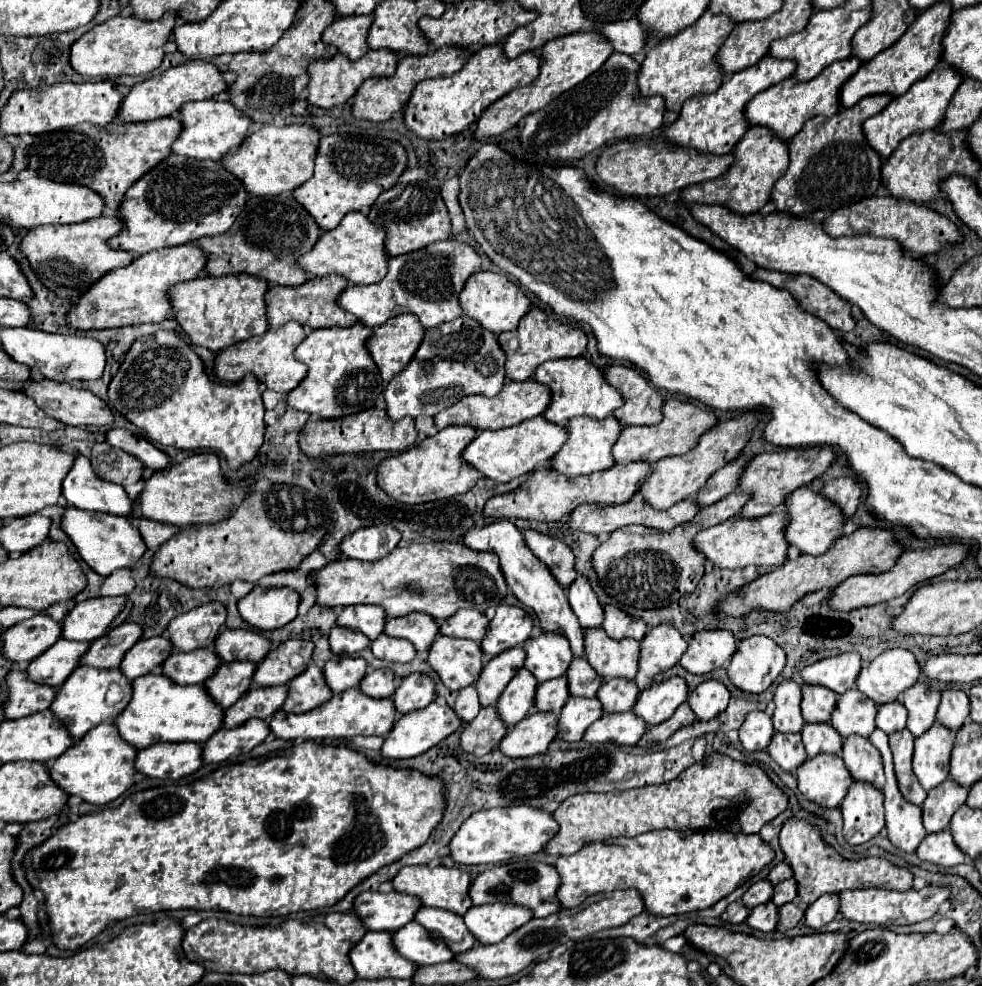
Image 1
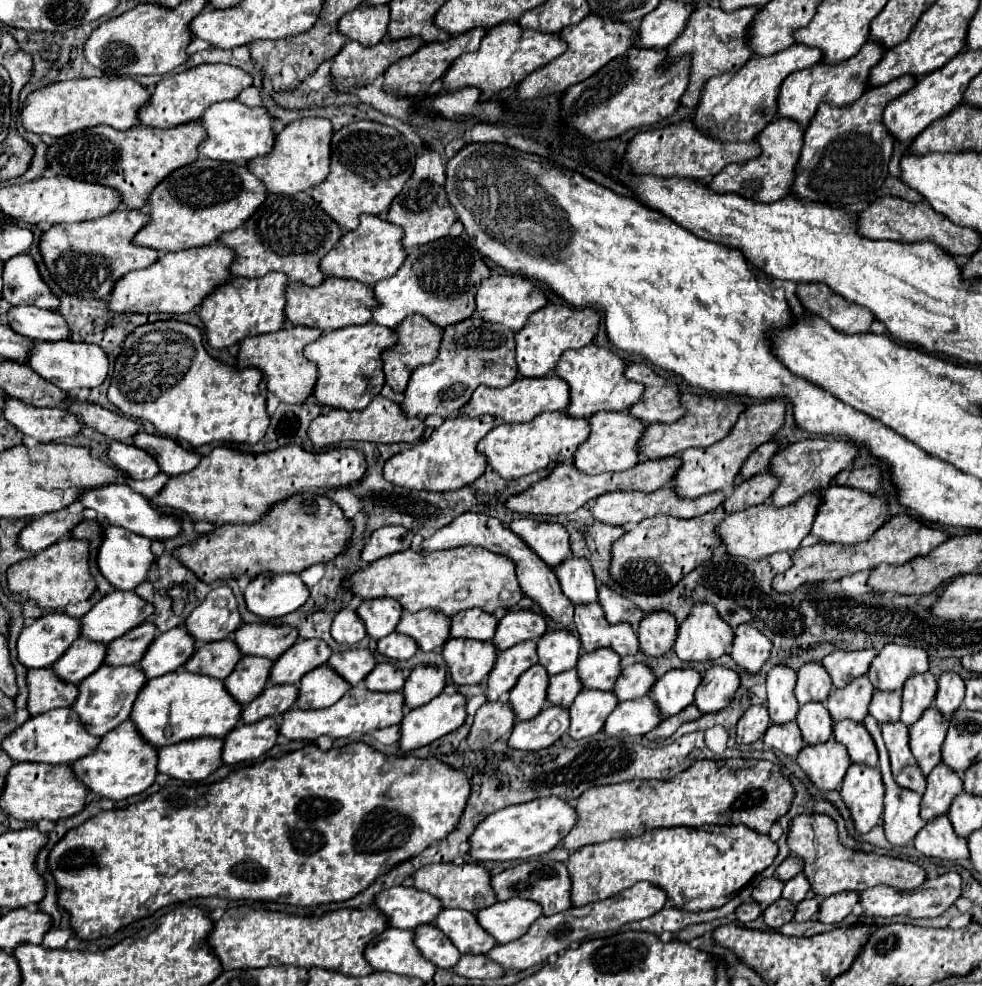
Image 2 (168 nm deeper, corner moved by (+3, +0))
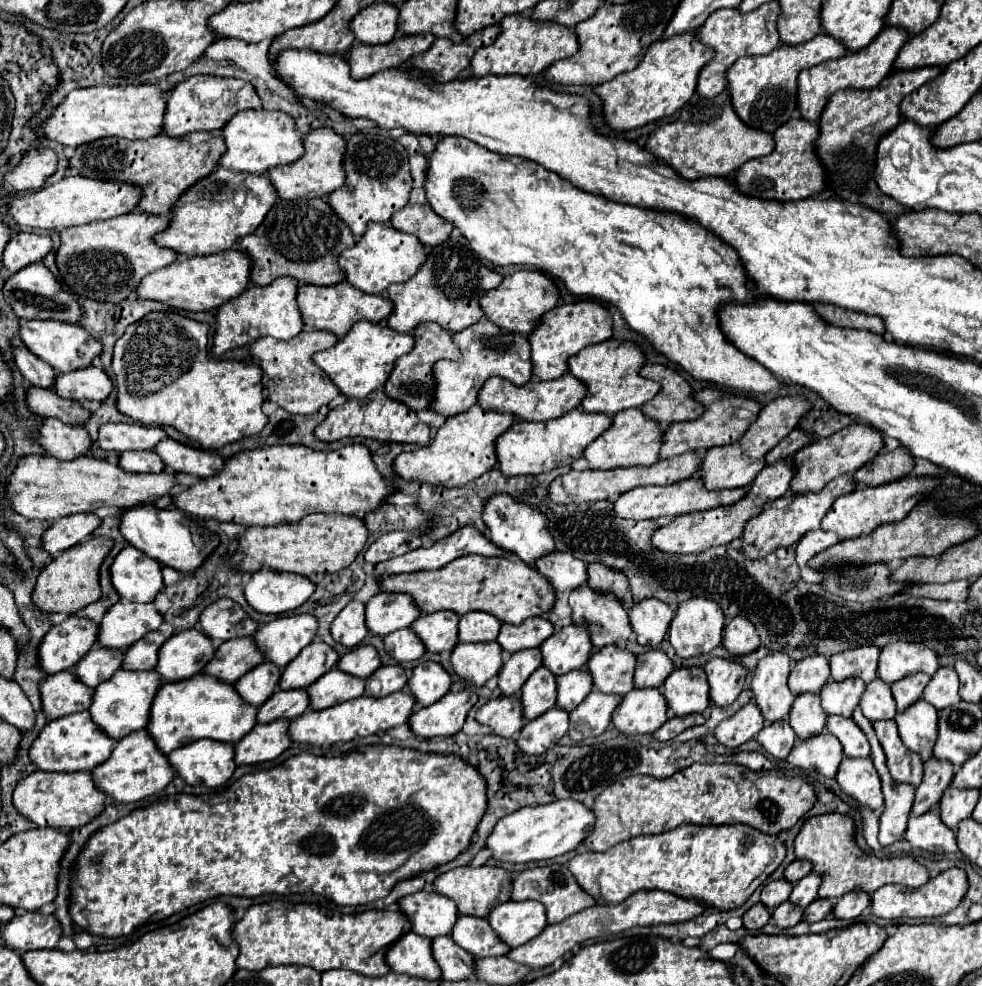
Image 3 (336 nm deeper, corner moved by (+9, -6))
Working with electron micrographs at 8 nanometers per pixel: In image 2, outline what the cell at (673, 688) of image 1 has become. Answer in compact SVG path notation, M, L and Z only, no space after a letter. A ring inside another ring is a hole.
M672 669L652 685L648 697L656 703L662 717L672 717L694 701L700 679L694 669Z

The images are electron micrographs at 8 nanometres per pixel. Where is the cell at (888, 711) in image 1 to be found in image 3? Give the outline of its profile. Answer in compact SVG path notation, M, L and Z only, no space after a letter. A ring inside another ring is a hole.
M882 679L868 683L866 691L860 697L860 709L872 723L880 719L894 719L896 701L890 693L890 685L886 685Z

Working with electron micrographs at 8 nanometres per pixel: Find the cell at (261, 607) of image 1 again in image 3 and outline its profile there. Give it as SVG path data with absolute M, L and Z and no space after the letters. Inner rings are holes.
M260 569L252 573L244 593L260 613L286 613L308 601L314 589L316 585L304 575Z

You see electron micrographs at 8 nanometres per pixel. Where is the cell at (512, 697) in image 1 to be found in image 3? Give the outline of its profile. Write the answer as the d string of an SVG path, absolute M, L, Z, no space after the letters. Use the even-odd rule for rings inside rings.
M540 667L536 669L526 685L522 687L522 705L524 705L524 717L536 719L548 709L556 705L556 677L550 669Z

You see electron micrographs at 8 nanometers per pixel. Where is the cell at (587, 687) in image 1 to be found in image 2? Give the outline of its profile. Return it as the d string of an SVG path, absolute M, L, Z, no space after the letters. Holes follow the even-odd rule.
M608 649L582 653L578 657L576 671L584 689L612 691L614 681L620 675L620 657Z

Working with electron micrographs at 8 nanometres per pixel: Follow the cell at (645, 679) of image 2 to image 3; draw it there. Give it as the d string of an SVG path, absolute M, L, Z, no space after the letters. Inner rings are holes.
M652 649L644 655L638 655L638 665L636 665L636 685L640 689L644 687L660 687L662 681L674 671L672 659L666 655L662 649Z

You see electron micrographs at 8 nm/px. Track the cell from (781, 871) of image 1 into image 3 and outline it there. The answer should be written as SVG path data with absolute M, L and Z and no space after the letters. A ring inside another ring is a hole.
M796 859L796 861L790 863L788 869L784 871L784 879L790 881L790 883L796 883L796 881L800 881L802 877L806 877L810 871L812 871L812 863L810 863L810 861L806 861L806 859Z

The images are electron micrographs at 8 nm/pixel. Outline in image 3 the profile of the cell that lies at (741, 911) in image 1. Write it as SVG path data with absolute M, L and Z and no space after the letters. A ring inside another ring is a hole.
M756 903L750 911L744 913L744 927L746 929L762 929L768 921L770 921L772 913L762 905L762 903Z

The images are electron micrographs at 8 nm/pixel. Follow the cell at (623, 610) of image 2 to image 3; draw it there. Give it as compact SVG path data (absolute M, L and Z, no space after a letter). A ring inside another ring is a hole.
M590 563L588 565L588 585L602 593L614 593L620 601L632 603L632 593L630 593L626 575L616 569L610 569L608 565Z

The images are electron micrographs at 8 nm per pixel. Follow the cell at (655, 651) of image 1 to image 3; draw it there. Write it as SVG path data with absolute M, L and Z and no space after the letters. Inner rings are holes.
M654 597L634 603L628 615L632 629L638 635L638 643L650 647L660 645L672 621L672 609Z

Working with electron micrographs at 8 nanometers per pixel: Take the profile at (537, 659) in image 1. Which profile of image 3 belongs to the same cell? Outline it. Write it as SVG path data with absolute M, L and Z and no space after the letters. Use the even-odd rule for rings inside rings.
M572 623L548 637L540 649L544 655L544 667L556 671L556 675L564 675L582 669L588 663L594 645L586 625Z

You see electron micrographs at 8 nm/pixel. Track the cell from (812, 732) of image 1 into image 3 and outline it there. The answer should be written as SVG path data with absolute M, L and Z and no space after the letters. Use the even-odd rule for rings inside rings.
M802 693L796 697L790 709L790 727L800 739L822 733L826 725L826 713L816 693Z

